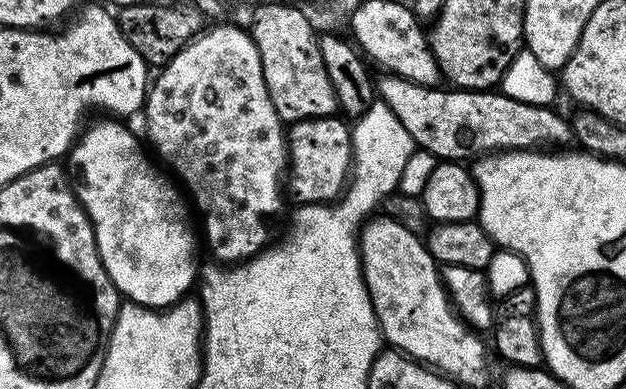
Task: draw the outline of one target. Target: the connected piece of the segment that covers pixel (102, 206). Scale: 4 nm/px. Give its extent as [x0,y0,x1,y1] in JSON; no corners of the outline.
[69,120,197,311]

